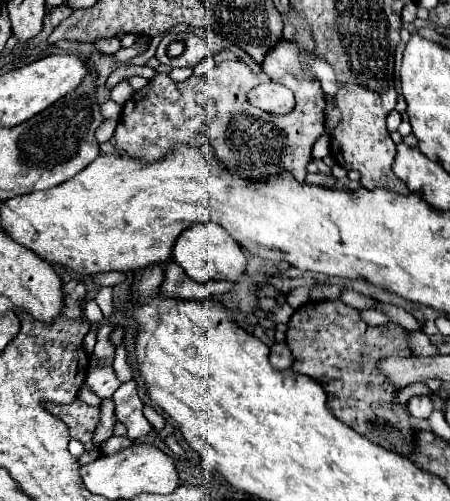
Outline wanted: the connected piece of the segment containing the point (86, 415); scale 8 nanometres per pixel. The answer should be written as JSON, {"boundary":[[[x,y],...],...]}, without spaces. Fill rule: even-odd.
{"boundary":[[[74,399],[68,405],[56,405],[46,401],[44,409],[48,409],[48,413],[52,413],[54,417],[62,419],[68,427],[70,427],[70,435],[72,439],[78,439],[84,443],[86,451],[94,449],[92,437],[94,437],[94,429],[100,421],[100,409],[98,407],[90,407],[80,399]]]}

